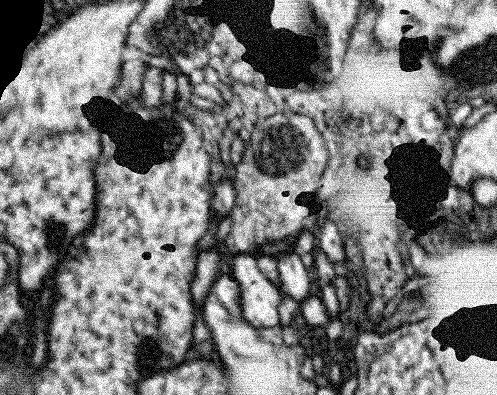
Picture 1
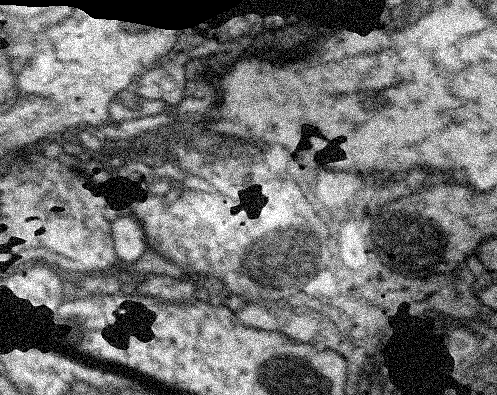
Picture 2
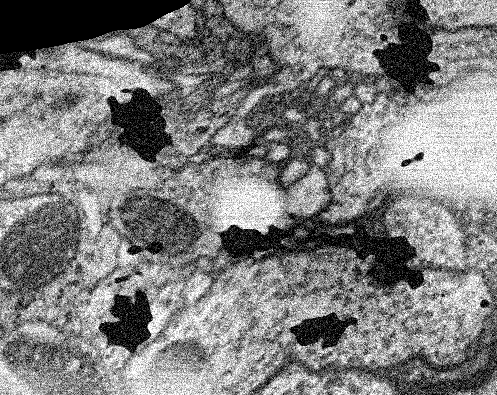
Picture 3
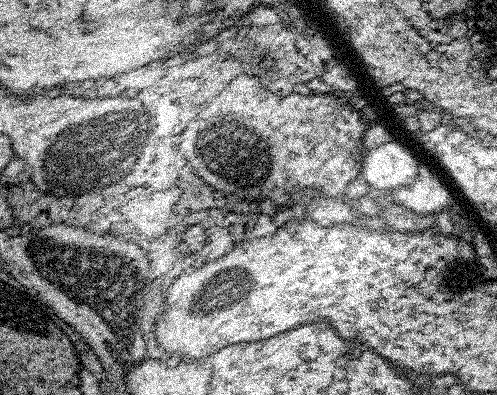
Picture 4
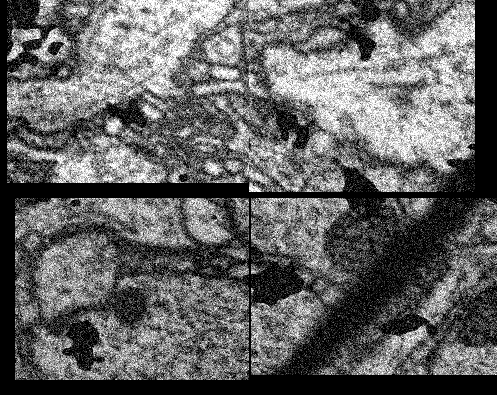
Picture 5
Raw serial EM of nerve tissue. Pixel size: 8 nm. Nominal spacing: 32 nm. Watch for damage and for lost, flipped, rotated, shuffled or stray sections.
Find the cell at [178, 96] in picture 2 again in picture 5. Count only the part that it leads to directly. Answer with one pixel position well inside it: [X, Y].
[227, 49]

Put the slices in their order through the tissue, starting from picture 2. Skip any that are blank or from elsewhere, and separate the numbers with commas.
2, 5, 3, 4, 1

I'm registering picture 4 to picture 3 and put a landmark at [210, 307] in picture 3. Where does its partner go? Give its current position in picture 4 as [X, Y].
[270, 250]

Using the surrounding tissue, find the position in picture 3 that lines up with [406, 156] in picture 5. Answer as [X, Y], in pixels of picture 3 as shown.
[58, 157]

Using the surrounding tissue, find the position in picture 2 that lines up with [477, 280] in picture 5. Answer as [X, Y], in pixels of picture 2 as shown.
[481, 344]

